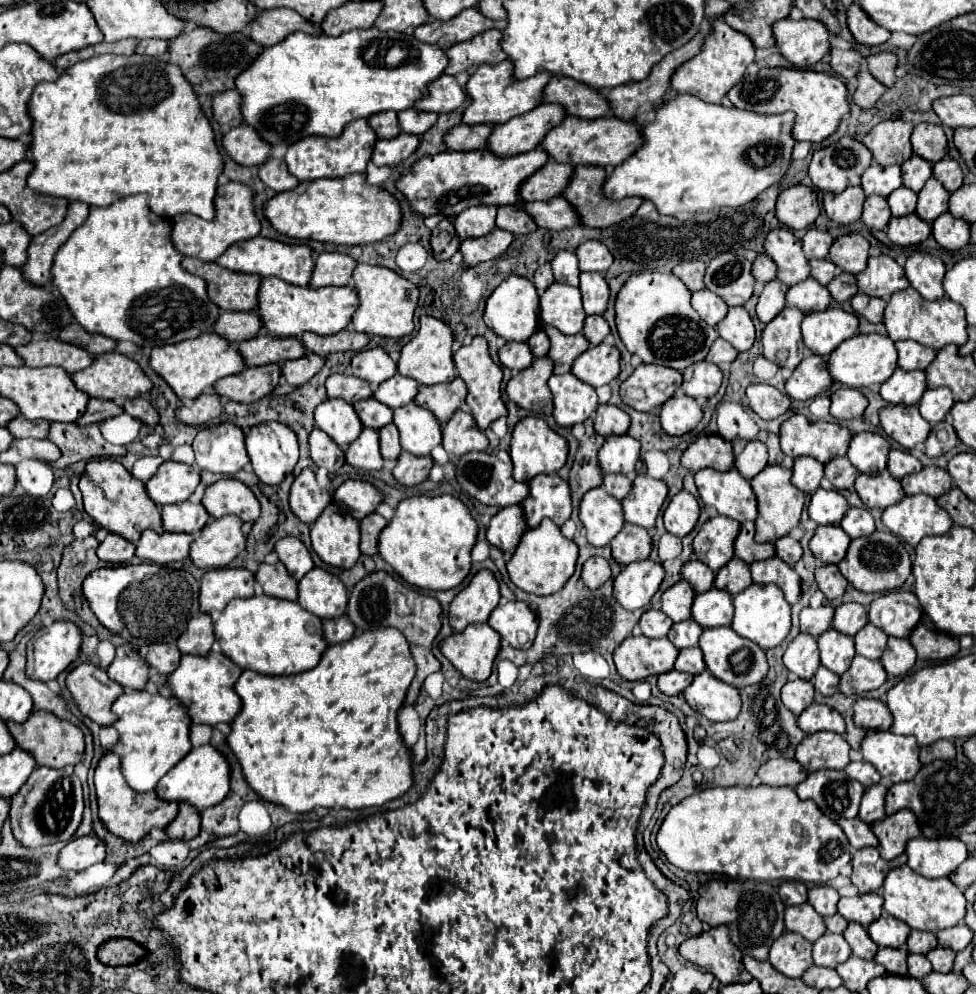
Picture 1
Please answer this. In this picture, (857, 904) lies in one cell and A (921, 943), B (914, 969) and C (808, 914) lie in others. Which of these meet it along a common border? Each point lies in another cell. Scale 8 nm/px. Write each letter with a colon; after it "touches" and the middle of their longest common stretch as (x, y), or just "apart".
A: apart
B: apart
C: apart

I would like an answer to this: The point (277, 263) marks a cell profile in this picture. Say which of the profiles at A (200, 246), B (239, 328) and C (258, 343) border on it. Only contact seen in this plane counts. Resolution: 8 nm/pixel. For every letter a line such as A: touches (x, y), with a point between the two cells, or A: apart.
A: touches (234, 244)
B: apart
C: apart

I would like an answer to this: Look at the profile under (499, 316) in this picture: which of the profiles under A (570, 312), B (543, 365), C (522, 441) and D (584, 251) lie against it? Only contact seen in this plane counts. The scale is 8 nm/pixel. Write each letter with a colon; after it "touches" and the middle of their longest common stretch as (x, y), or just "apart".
A: touches (538, 310)
B: apart
C: apart
D: apart

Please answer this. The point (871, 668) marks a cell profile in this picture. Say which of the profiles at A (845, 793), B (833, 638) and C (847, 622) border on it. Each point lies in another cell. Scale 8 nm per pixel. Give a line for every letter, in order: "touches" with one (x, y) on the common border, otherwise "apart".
A: apart
B: touches (849, 665)
C: apart

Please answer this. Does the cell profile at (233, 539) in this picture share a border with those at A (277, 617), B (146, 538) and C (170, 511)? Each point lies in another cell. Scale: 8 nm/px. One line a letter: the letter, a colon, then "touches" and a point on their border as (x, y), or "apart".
A: apart
B: touches (189, 547)
C: touches (203, 527)

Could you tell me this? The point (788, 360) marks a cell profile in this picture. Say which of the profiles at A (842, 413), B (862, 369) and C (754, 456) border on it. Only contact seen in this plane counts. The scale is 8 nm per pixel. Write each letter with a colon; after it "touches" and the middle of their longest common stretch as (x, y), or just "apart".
A: apart
B: apart
C: apart

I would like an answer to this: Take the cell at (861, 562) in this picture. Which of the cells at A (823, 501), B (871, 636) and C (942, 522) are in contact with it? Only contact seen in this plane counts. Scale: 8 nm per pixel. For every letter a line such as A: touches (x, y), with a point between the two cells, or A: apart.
A: apart
B: apart
C: touches (896, 536)

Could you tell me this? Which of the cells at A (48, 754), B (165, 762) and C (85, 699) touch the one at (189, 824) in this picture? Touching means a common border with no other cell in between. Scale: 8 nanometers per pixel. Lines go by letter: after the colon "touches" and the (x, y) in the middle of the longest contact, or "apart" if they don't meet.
A: apart
B: apart
C: apart

